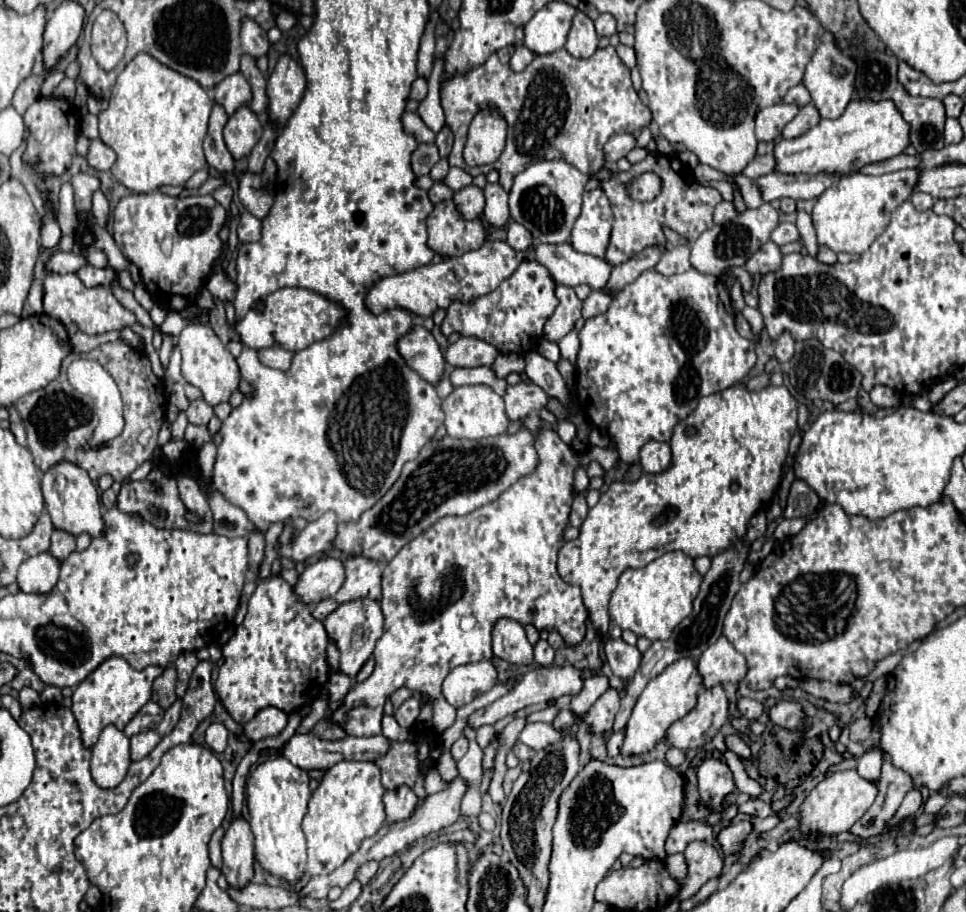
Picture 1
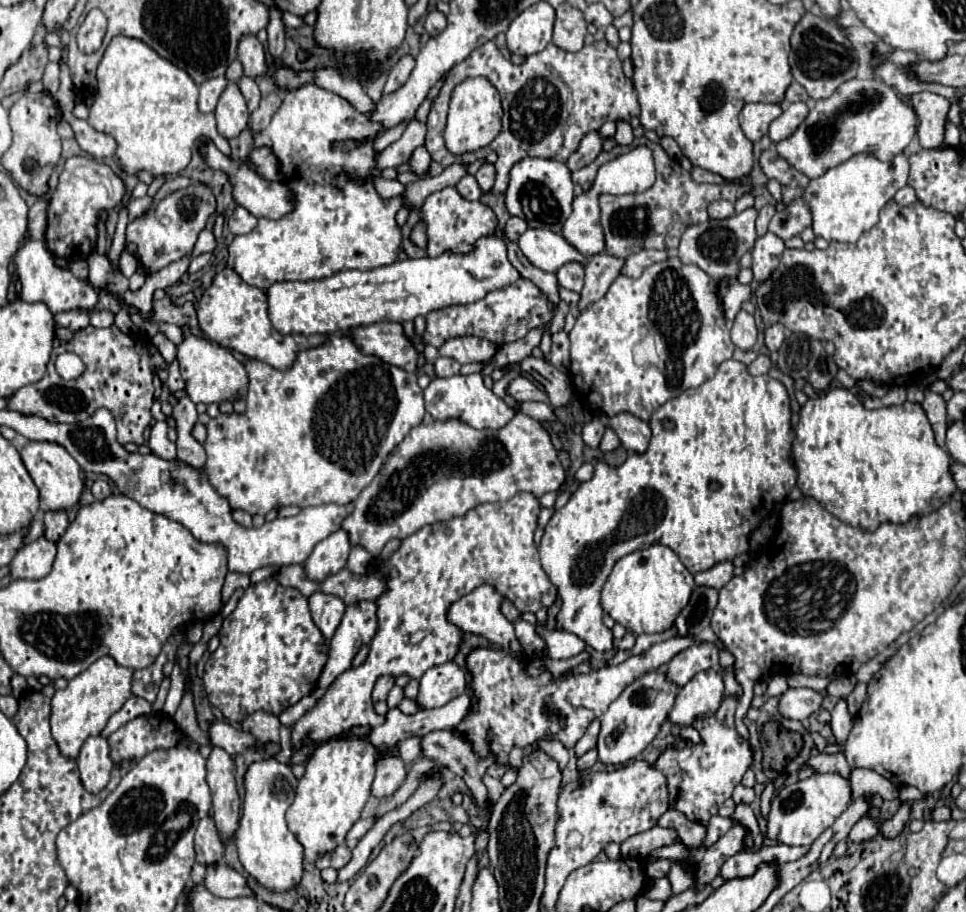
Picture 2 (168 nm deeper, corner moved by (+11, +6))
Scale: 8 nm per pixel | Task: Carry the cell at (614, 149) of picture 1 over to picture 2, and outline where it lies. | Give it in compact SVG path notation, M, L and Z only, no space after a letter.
M588 132L588 134L580 140L576 152L572 152L572 156L568 158L568 162L566 162L568 170L580 170L580 168L584 168L586 164L590 164L590 162L600 154L602 142L604 142L604 138L602 138L598 132Z

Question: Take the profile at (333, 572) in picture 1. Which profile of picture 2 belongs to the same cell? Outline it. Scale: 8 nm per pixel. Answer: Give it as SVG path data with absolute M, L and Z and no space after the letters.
M346 530L332 532L314 548L310 558L304 562L304 570L308 578L324 582L324 578L340 572L348 562L350 550L352 550L352 542L348 538L348 532Z

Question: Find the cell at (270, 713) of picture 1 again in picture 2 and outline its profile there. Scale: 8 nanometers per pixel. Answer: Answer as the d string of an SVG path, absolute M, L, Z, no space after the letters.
M262 710L250 714L242 722L242 730L252 734L260 746L264 746L268 742L278 742L278 728L280 728L278 718L268 712L262 712Z

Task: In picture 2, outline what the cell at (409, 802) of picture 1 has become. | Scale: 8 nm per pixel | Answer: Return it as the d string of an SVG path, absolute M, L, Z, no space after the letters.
M384 754L384 758L376 762L376 778L372 784L372 794L376 798L388 798L400 788L404 778L406 778L406 766L402 758Z

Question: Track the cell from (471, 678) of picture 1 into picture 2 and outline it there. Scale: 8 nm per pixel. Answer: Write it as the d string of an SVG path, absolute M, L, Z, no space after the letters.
M454 662L432 666L420 678L418 708L438 708L466 692L466 672Z

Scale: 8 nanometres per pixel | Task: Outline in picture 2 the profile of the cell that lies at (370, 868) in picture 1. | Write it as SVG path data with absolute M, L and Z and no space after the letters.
M336 846L336 850L332 850L332 854L320 856L320 858L316 860L316 864L318 864L318 868L328 868L328 866L332 866L332 868L340 870L342 866L346 866L346 864L350 862L350 856L352 856L352 852L350 852L348 846Z

